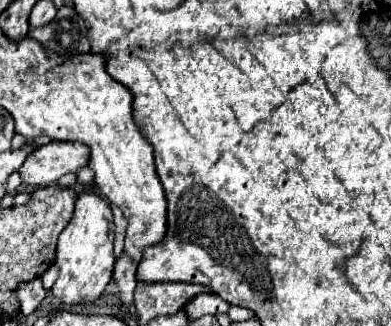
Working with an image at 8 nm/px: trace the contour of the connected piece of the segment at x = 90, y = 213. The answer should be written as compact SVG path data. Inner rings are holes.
M80 194L76 198L74 216L68 228L64 228L58 238L58 248L54 258L54 266L58 268L58 278L50 292L60 304L90 306L100 298L106 284L110 282L114 268L114 252L112 252L114 234L110 230L108 220L112 220L112 212L106 200L102 200L96 194Z

